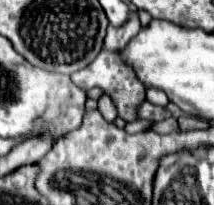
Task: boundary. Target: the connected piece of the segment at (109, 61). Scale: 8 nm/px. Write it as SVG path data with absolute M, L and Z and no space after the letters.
M102 50L98 54L98 58L94 62L90 62L90 66L86 66L86 70L78 70L72 76L72 82L76 86L80 86L82 90L90 90L90 88L102 88L104 94L108 94L118 110L118 116L126 122L134 122L138 120L138 106L146 100L146 88L142 86L142 82L134 76L132 68L126 66L122 62L122 58L116 52L110 50Z

